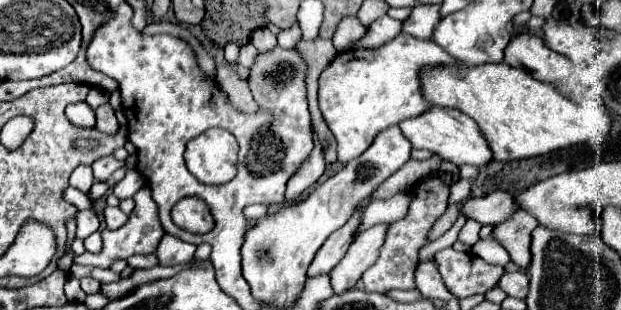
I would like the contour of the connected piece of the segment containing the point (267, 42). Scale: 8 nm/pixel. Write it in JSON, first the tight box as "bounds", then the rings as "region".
{"bounds":[250,28,276,52],"region":[[[258,28],[258,30],[252,34],[250,42],[256,46],[258,52],[268,52],[268,50],[272,50],[272,48],[276,46],[276,36],[274,36],[268,28]]]}

